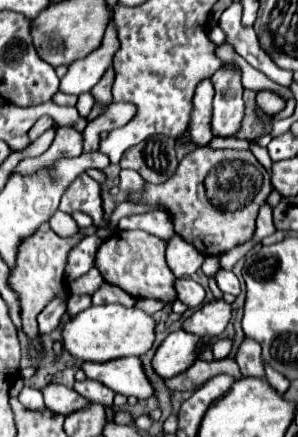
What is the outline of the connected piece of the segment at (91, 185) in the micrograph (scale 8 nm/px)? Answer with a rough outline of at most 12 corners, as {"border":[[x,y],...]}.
{"border":[[80,174],[60,200],[62,212],[86,212],[103,221],[100,184]]}

